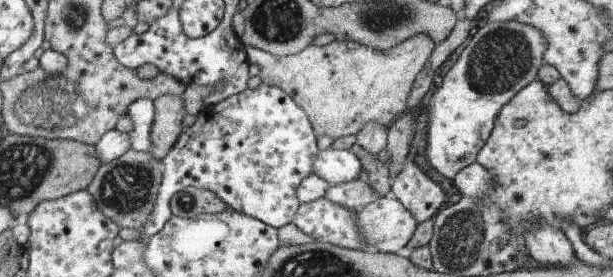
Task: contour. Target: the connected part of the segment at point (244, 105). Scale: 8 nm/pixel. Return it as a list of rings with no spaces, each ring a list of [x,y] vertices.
[[[261,83],[256,89],[244,90],[241,94],[232,95],[215,105],[204,106],[196,116],[197,119],[195,120],[195,123],[181,133],[180,140],[177,141],[176,144],[173,145],[173,148],[162,158],[163,172],[162,182],[159,185],[159,196],[157,196],[157,200],[155,200],[155,208],[153,208],[151,216],[147,218],[147,222],[140,228],[140,240],[144,241],[145,238],[152,237],[164,228],[165,223],[173,215],[171,207],[172,198],[176,193],[179,193],[181,189],[192,187],[213,191],[224,199],[227,207],[231,207],[236,211],[241,211],[243,214],[247,214],[253,218],[261,219],[261,222],[268,223],[269,226],[275,227],[276,229],[281,228],[281,226],[285,226],[290,222],[294,222],[296,214],[299,212],[300,206],[302,205],[298,198],[300,185],[304,182],[305,178],[313,173],[313,169],[316,166],[317,154],[319,154],[320,151],[319,148],[317,148],[316,134],[313,130],[313,125],[308,118],[308,113],[292,98],[292,95],[281,90],[281,87],[272,86],[271,83]]]

